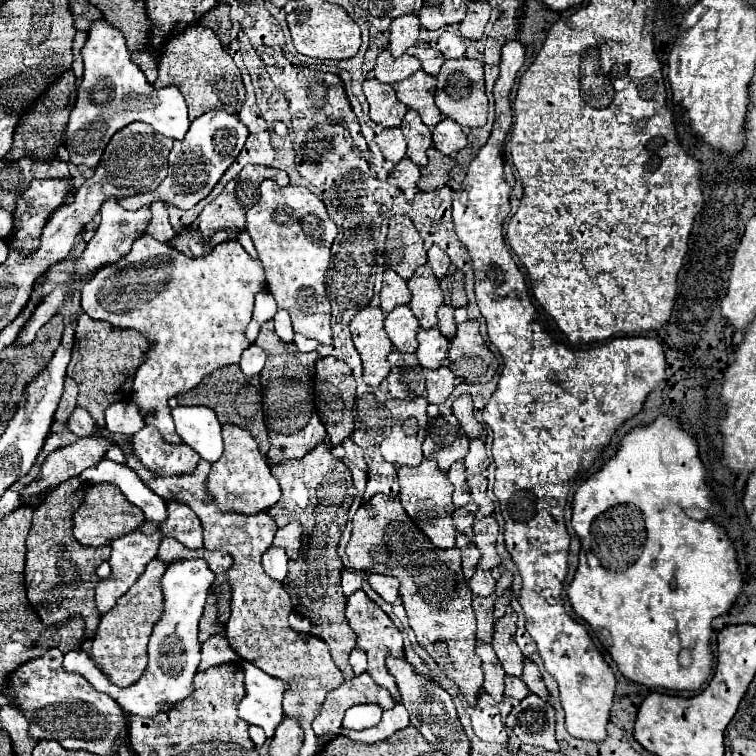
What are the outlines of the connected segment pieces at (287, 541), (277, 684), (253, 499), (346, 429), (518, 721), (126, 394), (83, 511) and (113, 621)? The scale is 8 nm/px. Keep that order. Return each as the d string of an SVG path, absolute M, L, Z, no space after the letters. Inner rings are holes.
M292 521L284 529L276 531L276 537L274 537L272 545L282 547L290 559L296 559L298 549L300 549L300 537L302 537L302 527Z
M248 661L242 663L242 669L246 677L246 697L238 707L238 715L246 723L262 727L266 737L272 737L278 723L284 721L282 693L286 691L288 683L260 671Z
M226 423L222 425L222 437L224 437L224 453L218 461L212 463L210 475L206 479L210 499L222 511L236 511L246 515L268 511L268 507L272 507L280 499L280 487L270 473L266 457L258 451L250 431Z
M322 357L316 361L316 375L314 375L316 409L318 409L318 417L320 417L322 425L326 427L326 433L328 433L332 445L340 445L354 431L354 417L352 417L354 393L356 393L356 381L346 363L342 363L340 359L334 359L334 357Z
M530 693L516 707L512 707L506 725L522 743L558 751L558 743L554 739L554 707L538 695Z
M82 313L76 323L76 355L72 357L68 365L68 375L78 383L78 405L84 407L94 423L96 429L104 429L104 411L110 403L130 399L132 395L132 379L138 369L138 365L144 359L146 353L146 339L134 329L118 329L110 325L108 321L98 321Z
M102 483L102 485L94 485L88 487L84 493L84 499L80 503L80 507L74 511L74 537L82 543L82 545L104 545L106 541L118 539L134 529L140 527L144 519L144 513L138 511L136 505L132 505L120 491L118 487L110 485L110 483Z
M152 559L146 565L144 575L116 601L116 605L100 617L100 625L92 639L92 661L112 679L116 685L132 685L136 679L142 677L148 655L148 637L152 633L154 623L162 613L162 593L160 593L160 575L164 575L166 565L160 559Z

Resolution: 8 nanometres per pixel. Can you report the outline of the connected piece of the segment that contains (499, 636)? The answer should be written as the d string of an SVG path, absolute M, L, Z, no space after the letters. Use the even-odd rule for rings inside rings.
M506 613L502 619L496 621L494 625L494 639L492 639L492 647L504 667L504 671L508 675L520 677L522 675L522 663L524 663L524 655L520 651L520 647L514 641L514 631L516 631L516 613Z

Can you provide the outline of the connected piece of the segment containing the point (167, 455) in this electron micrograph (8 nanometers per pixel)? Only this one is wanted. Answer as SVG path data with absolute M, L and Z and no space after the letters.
M142 427L132 437L134 455L140 463L156 475L184 475L192 473L200 461L200 455L184 443L172 445L162 439L156 427Z

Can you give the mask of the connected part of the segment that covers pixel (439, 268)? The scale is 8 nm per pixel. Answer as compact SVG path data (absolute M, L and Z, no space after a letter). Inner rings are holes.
M432 245L432 247L428 249L428 265L432 267L434 275L436 275L438 279L442 279L442 277L448 273L450 259L448 259L448 255L446 255L446 253L444 253L440 247Z

